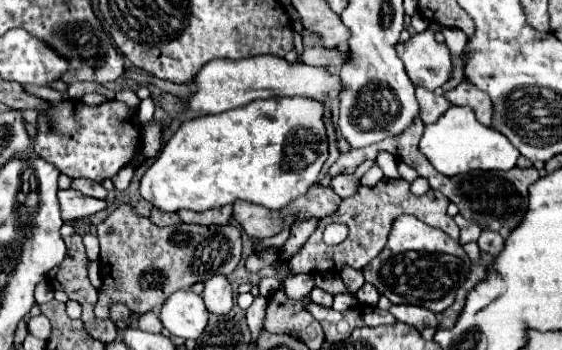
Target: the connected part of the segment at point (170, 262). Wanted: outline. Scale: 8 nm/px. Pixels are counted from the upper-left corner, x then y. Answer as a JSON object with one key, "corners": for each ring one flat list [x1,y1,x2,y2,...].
{"corners":[[121,205,115,209,99,227,97,237,101,243,101,293,99,303,95,307,97,317,107,319,111,303,123,303,135,313,147,313,159,309,165,299,179,291,189,289,193,283,205,283,211,275,229,275,241,261,241,229,235,225,169,225,169,227,157,227,149,219,139,217,133,207]]}

